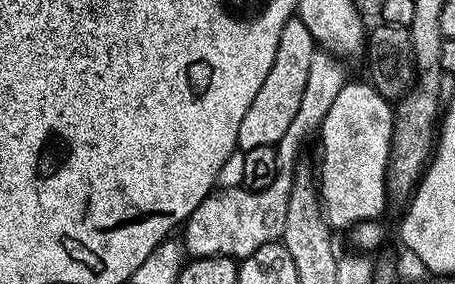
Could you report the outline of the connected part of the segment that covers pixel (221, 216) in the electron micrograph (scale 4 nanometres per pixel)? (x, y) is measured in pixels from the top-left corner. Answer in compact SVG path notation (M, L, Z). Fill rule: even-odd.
M317 49L309 65L309 80L305 83L305 95L301 95L301 108L285 135L279 140L279 174L269 187L256 193L252 189L220 188L196 207L187 218L181 229L181 240L184 250L192 258L231 257L242 259L253 255L257 247L265 247L265 243L279 241L285 231L285 215L289 211L289 195L295 182L295 170L300 164L299 148L313 137L322 125L325 115L329 115L329 107L333 107L333 99L337 99L337 91L348 84L349 76L343 64L334 54Z

